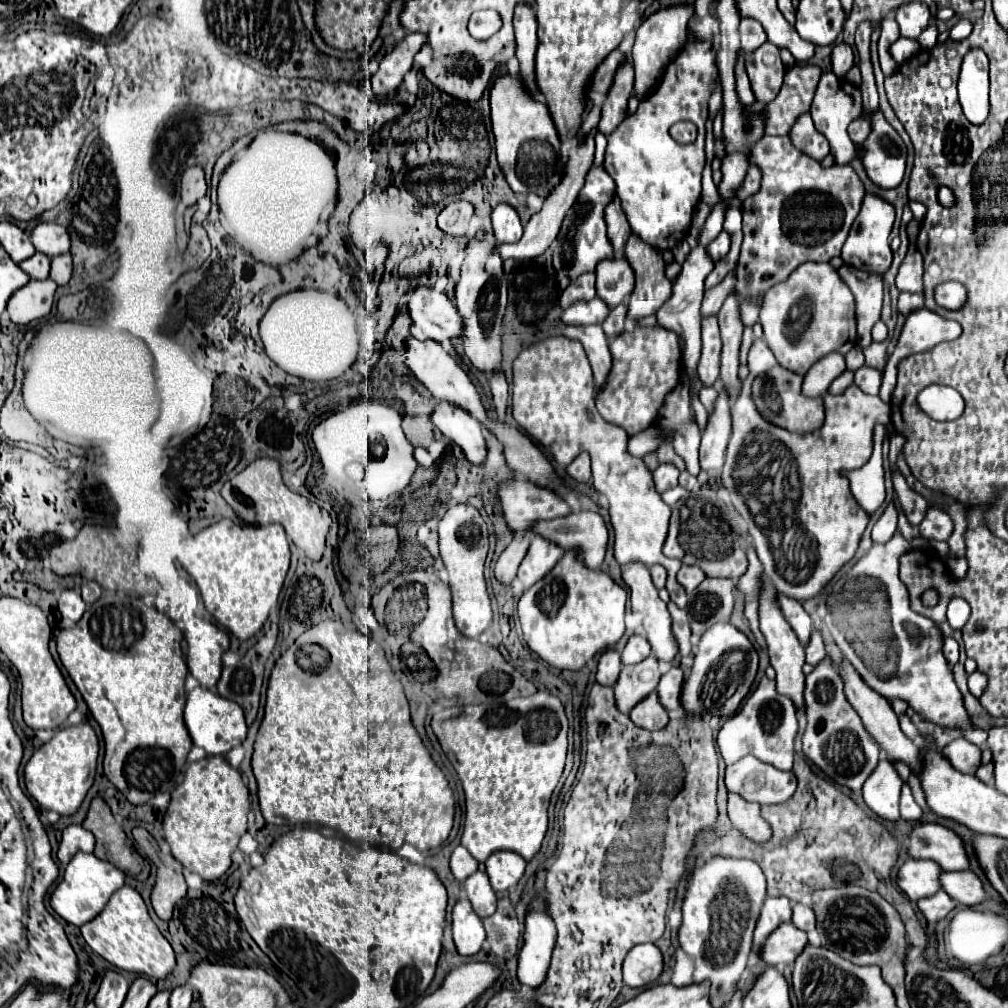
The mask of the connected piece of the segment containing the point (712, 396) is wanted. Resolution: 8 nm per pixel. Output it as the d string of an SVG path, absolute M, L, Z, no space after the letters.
M715 386L703 387L699 392L699 398L702 404L706 407L709 414L713 411L713 406L719 390Z

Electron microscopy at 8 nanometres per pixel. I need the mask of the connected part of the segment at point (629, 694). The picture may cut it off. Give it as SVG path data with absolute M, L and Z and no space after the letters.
M649 656L639 664L623 666L619 674L619 682L615 686L617 708L621 712L629 712L637 702L641 702L649 692L657 688L659 676L661 676L661 670L653 656Z

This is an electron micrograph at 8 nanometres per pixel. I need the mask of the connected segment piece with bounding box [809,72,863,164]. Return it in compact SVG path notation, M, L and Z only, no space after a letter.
M825 72L821 76L821 80L819 80L819 86L817 86L817 92L815 92L815 98L813 98L809 114L813 118L815 128L829 140L831 154L835 156L835 162L837 164L851 162L851 158L857 156L857 148L851 142L851 138L847 136L847 126L849 126L851 120L855 120L855 118L859 118L863 114L859 92L847 88L847 84L841 82L833 72Z

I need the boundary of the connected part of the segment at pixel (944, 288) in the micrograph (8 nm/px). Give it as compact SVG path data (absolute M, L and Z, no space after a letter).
M945 282L937 286L935 300L945 308L961 308L965 304L965 290L959 282Z

